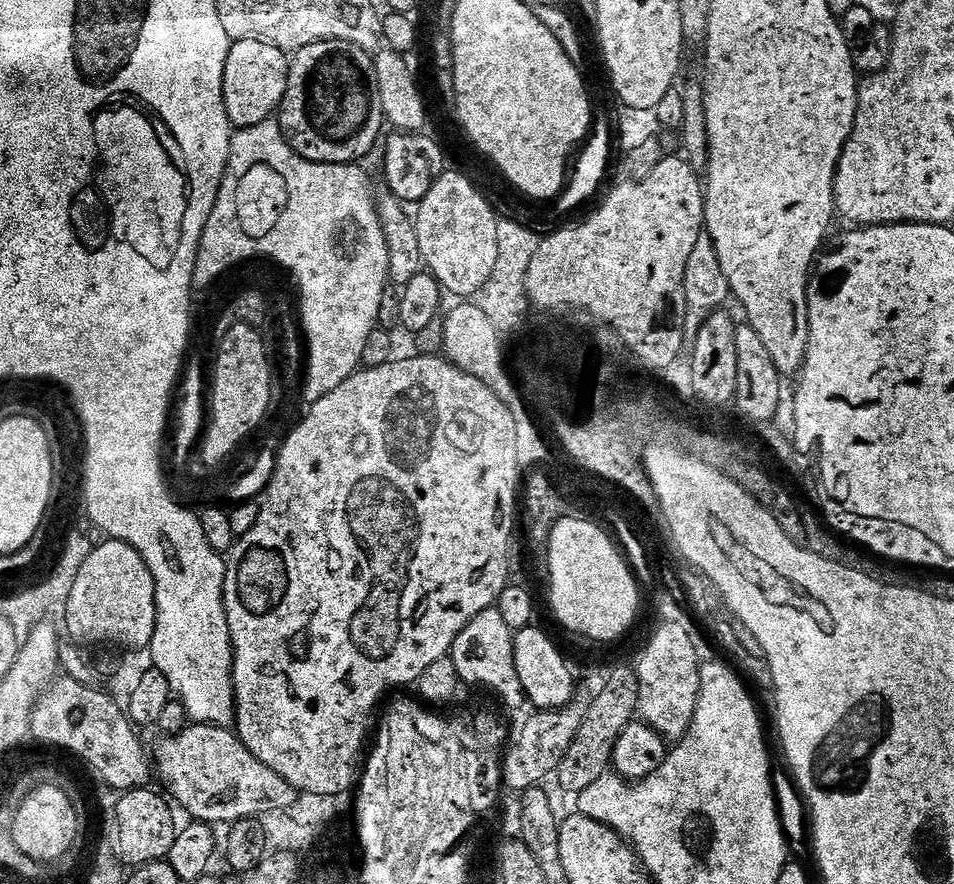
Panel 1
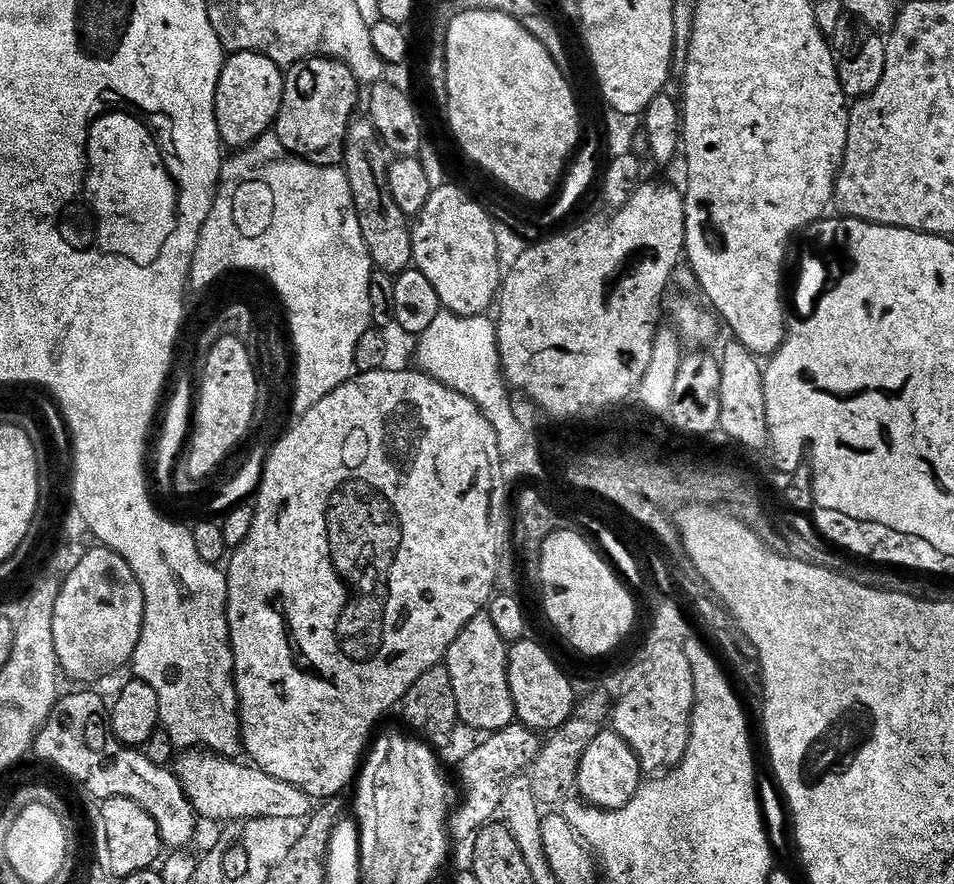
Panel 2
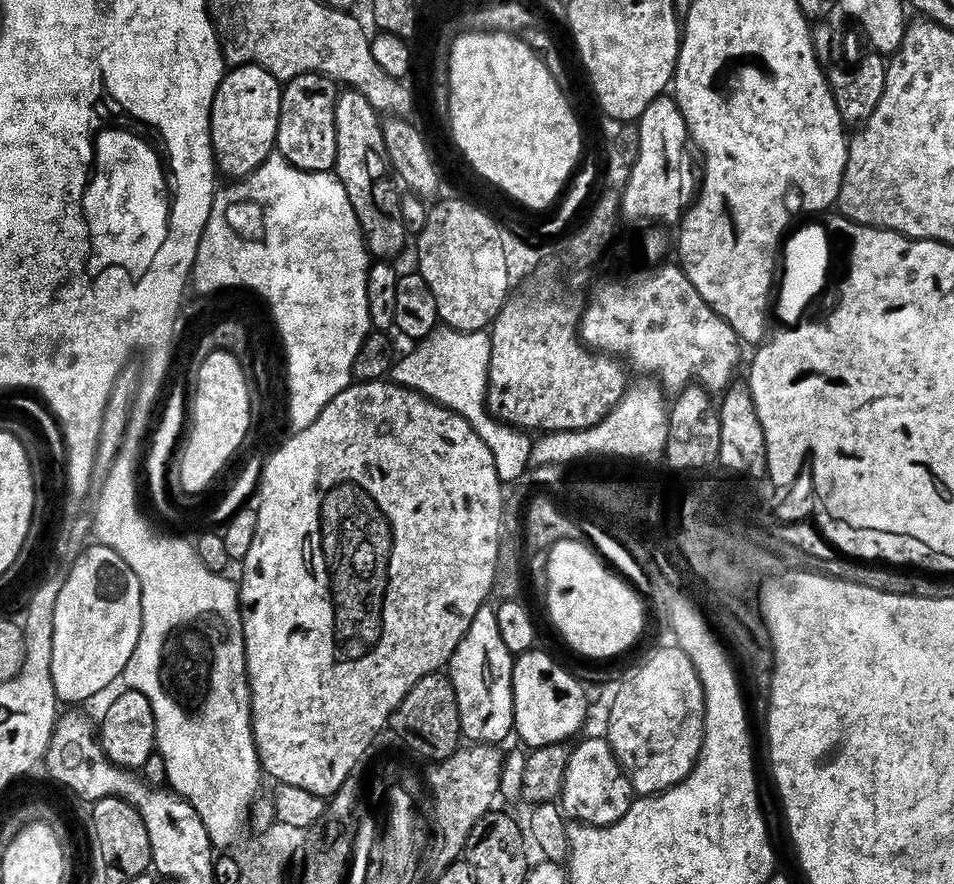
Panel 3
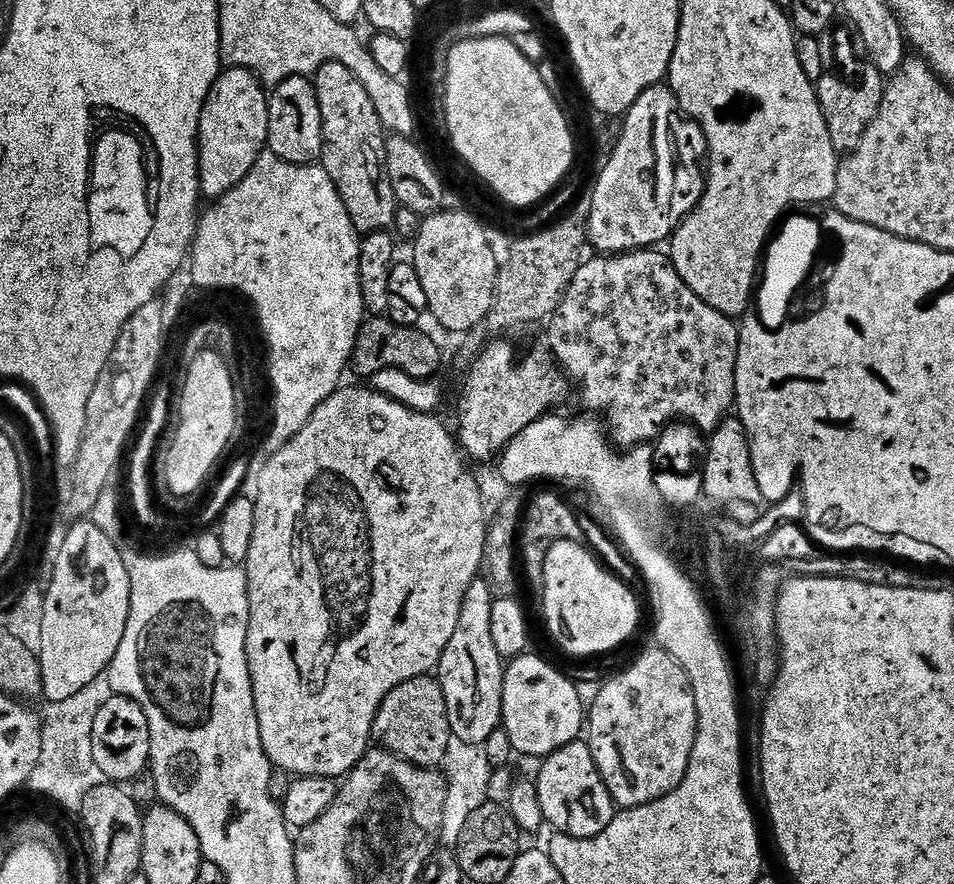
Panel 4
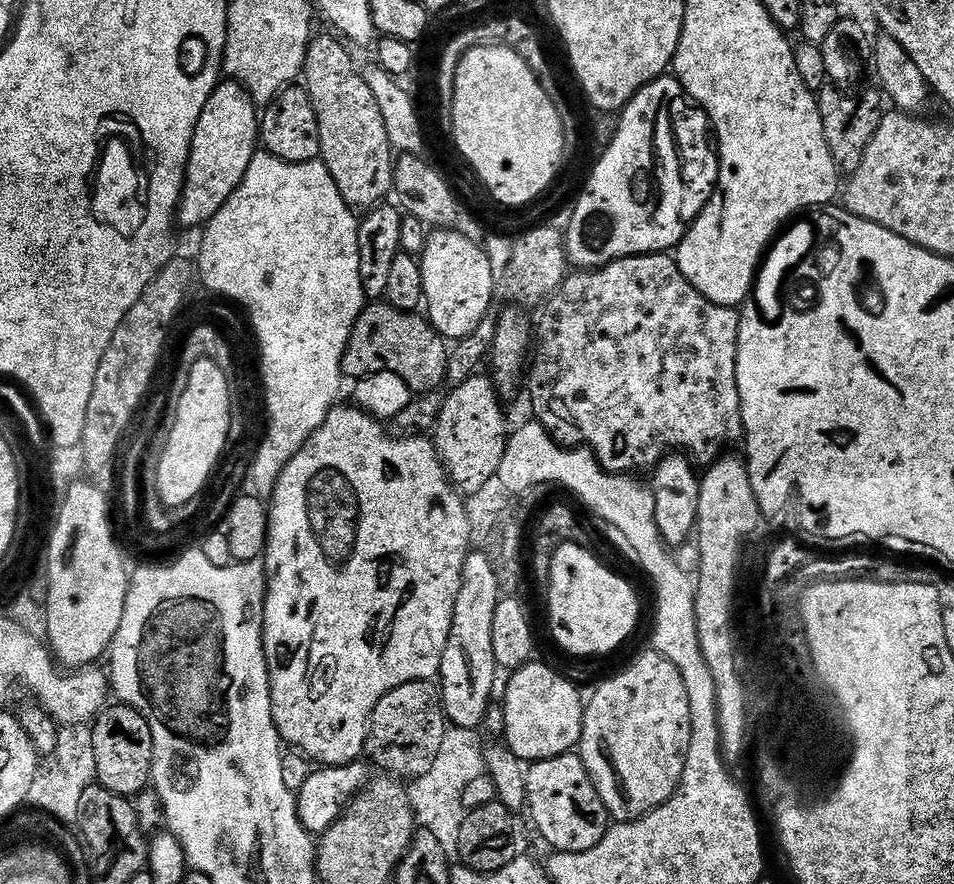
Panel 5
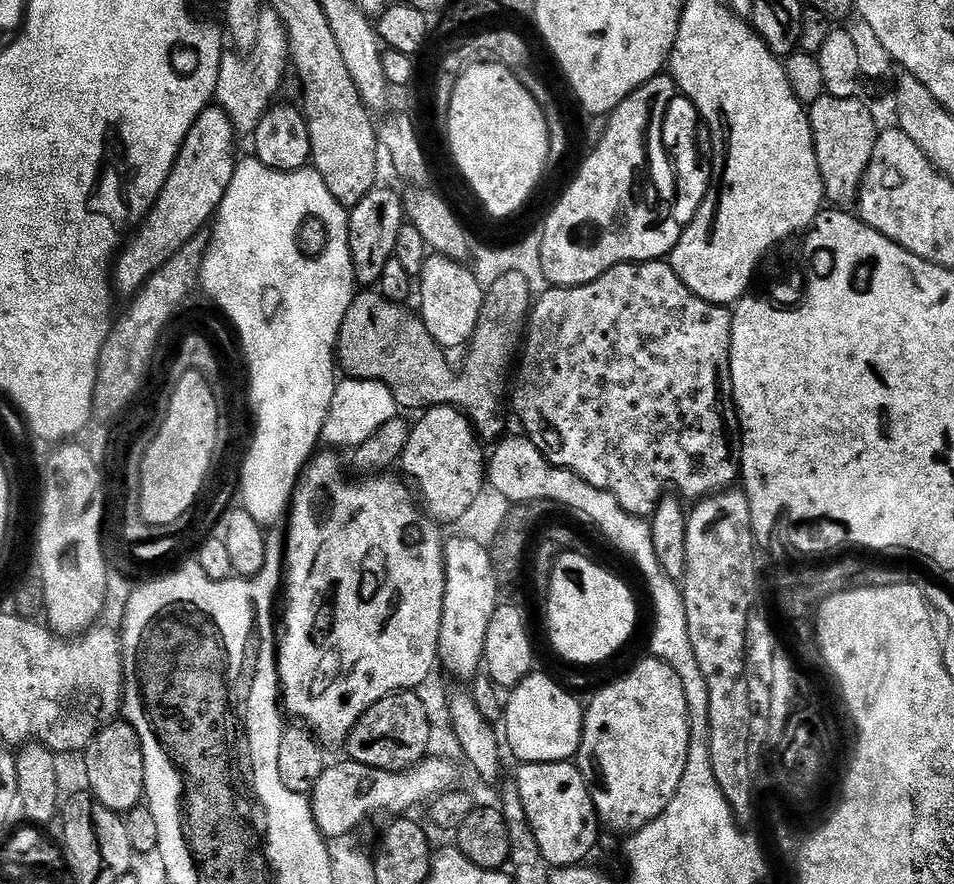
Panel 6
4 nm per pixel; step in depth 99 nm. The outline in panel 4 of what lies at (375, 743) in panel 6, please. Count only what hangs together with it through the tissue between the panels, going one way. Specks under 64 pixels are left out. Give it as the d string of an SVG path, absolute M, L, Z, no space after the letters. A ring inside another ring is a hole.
M431 675L419 676L392 690L380 704L372 738L385 750L418 766L427 769L439 767L453 739L440 682Z

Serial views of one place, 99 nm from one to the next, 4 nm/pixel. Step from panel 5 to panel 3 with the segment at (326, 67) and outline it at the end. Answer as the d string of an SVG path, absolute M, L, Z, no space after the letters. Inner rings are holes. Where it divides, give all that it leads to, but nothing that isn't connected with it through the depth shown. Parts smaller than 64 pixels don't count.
M344 90L336 100L336 159L334 172L346 188L350 204L358 216L364 232L365 244L376 257L386 256L400 246L406 238L401 231L400 194L390 177L389 161L380 151L385 151L384 129L381 117L362 94Z

